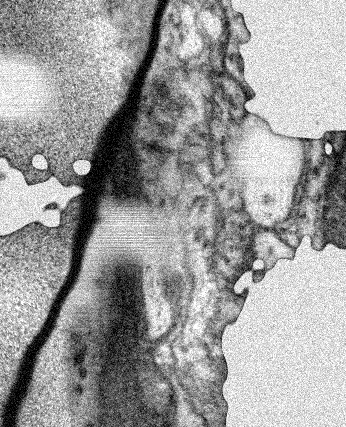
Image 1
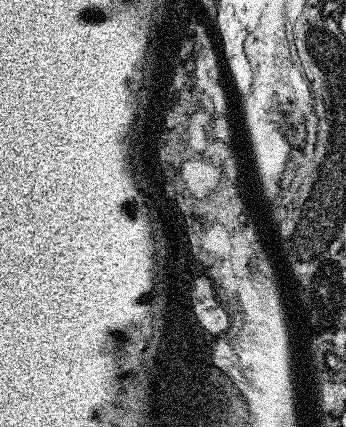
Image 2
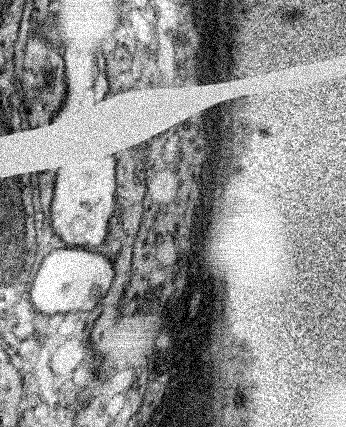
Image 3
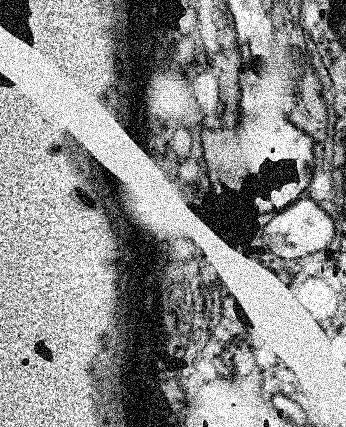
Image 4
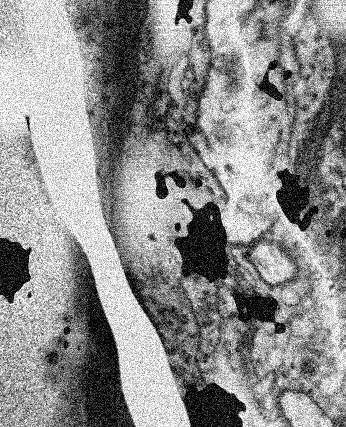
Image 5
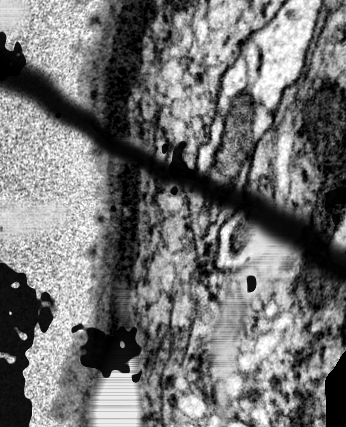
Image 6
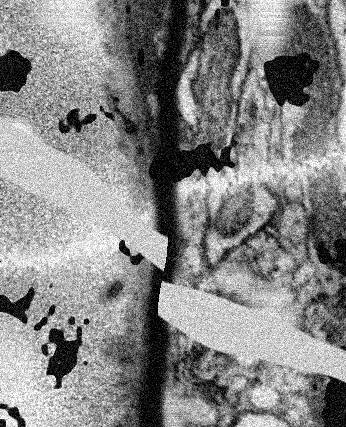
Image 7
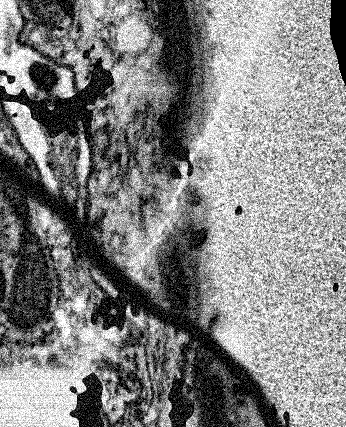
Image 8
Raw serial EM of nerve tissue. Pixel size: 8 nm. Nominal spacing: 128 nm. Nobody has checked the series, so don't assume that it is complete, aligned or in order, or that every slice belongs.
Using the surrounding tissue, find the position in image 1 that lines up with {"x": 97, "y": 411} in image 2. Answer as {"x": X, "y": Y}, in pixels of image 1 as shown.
{"x": 57, "y": 402}

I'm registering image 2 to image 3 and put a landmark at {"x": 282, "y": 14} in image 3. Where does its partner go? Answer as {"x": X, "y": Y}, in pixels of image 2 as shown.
{"x": 96, "y": 15}

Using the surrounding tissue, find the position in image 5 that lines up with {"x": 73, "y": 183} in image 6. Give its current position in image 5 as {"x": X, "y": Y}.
{"x": 20, "y": 200}

